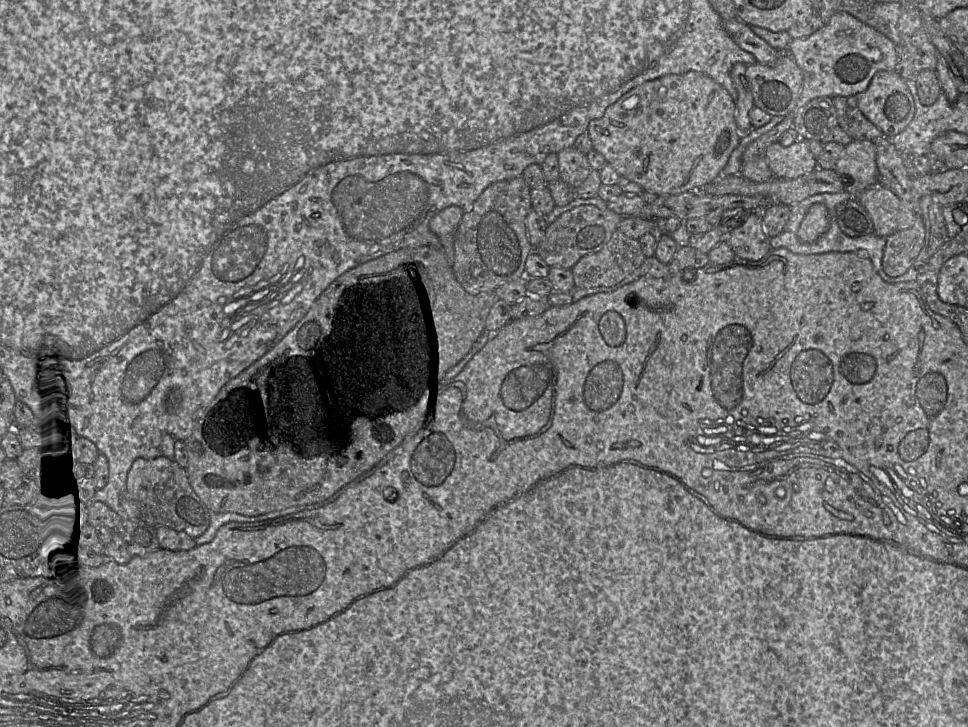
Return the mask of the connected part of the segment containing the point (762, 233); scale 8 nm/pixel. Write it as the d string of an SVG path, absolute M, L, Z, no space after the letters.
M751 212L742 225L725 235L737 258L749 261L763 259L771 250L761 212Z

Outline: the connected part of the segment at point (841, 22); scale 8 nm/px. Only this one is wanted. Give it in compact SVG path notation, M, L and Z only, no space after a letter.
M846 12L834 13L828 23L806 38L792 39L786 51L803 73L797 109L817 97L856 96L865 91L878 71L895 71L897 55L892 41Z

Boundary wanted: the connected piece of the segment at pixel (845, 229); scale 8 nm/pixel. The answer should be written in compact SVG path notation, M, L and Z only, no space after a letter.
M851 197L838 204L835 215L841 231L850 237L873 232L871 217L856 197Z

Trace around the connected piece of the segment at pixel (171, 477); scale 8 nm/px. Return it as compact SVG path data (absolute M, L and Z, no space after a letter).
M165 457L134 460L127 473L125 497L137 503L140 519L154 528L164 526L195 539L206 531L210 523L212 512L193 491L186 470Z

